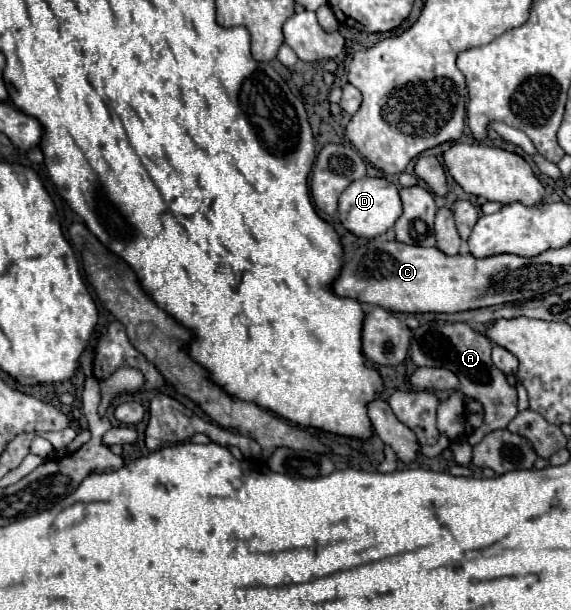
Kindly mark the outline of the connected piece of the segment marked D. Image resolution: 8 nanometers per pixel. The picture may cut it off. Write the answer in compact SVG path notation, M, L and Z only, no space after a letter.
M365 177L365 179L353 181L339 199L339 219L343 227L357 237L373 239L373 237L383 235L395 225L401 213L403 213L403 207L401 207L399 191L385 177Z

